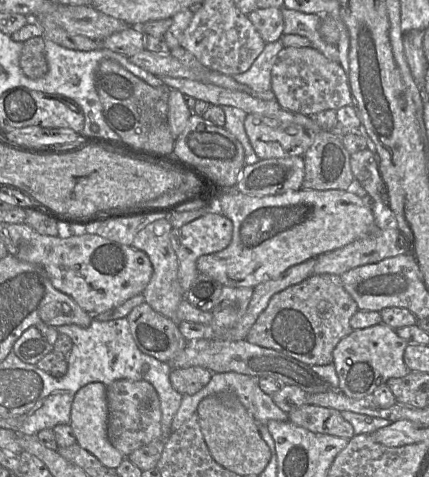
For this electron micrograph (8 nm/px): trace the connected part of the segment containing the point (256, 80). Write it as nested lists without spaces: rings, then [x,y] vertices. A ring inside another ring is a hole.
[[[281,38],[266,43],[264,49],[244,73],[232,76],[237,82],[255,91],[271,90],[271,70],[278,53],[284,48]]]

